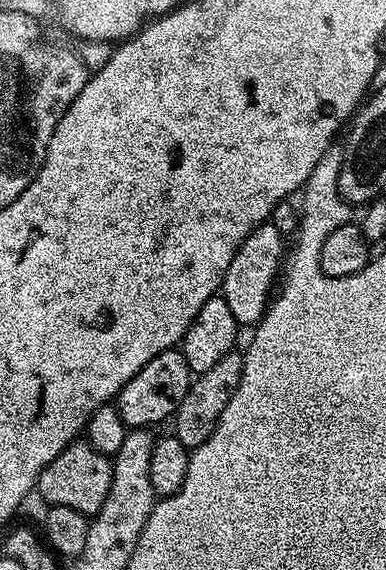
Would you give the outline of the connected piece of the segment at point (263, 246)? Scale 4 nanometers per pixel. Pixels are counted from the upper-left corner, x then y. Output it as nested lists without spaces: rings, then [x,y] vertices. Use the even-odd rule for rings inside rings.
[[[271,222],[259,224],[238,246],[230,266],[226,266],[224,280],[220,284],[226,306],[230,306],[237,325],[255,326],[260,323],[268,310],[270,297],[278,284],[278,277],[282,272],[282,265],[286,260],[286,236],[279,232],[278,227]],[[273,287],[273,288],[272,288]],[[269,295],[269,296],[268,296]]]

